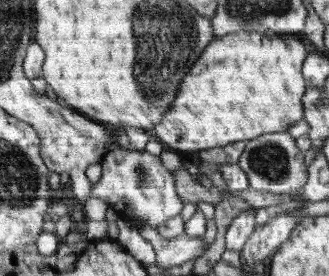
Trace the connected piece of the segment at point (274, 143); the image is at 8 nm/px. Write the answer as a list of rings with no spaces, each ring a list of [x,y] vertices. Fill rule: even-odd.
[[[287,132],[266,134],[251,140],[247,143],[239,164],[248,175],[251,188],[256,190],[294,195],[310,179],[306,155],[298,147],[297,139]]]

